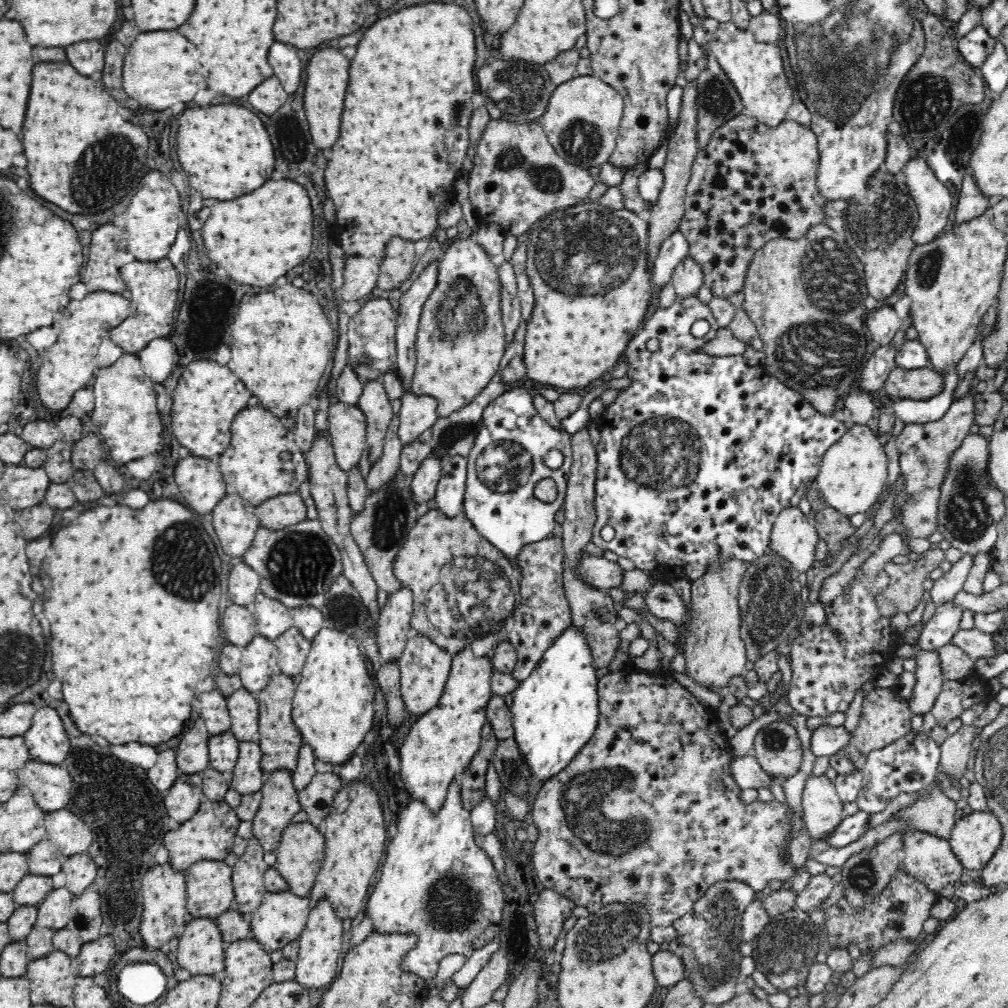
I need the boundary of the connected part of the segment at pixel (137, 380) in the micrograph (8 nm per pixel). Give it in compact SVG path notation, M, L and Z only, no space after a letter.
M124 353L110 368L100 368L94 378L96 408L92 412L94 430L100 434L102 442L108 446L112 460L126 464L136 458L160 452L164 448L164 426L160 412L156 408L154 382L144 374L136 354Z

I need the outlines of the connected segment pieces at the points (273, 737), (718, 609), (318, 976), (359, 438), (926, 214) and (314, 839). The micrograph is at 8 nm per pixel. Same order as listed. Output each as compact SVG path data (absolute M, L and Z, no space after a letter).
M279 672L274 674L268 684L260 691L253 693L259 704L259 746L262 752L261 769L263 772L274 772L280 769L293 771L297 766L300 748L304 741L291 717L291 702L296 690L292 677Z
M728 557L720 561L715 567L710 567L700 578L691 581L691 606L694 609L694 618L690 624L689 635L685 644L686 671L688 677L702 687L723 688L734 690L742 686L742 677L746 674L747 655L741 632L741 611L738 605L738 590L742 576L746 574L749 562Z
M321 899L319 904L311 908L307 918L306 926L301 932L299 942L299 953L295 966L295 979L304 988L328 988L332 984L335 976L340 972L340 956L342 956L342 940L344 940L344 928L347 923L336 916L332 903L326 899Z
M338 401L330 404L327 419L335 459L339 467L347 472L357 466L367 447L365 415L358 405Z
M912 158L905 164L901 173L905 176L906 186L911 198L915 201L918 212L918 222L916 222L912 240L917 245L932 242L948 226L948 218L950 218L952 207L954 207L952 194L948 191L944 183L937 180L934 172L922 158Z
M310 821L290 823L284 829L280 846L275 852L277 858L274 867L286 879L290 891L296 896L308 898L316 882L316 874L322 866L324 852L325 838L321 828Z

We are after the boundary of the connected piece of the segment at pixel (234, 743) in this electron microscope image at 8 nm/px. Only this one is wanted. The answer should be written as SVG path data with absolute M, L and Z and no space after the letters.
M231 731L211 735L208 740L209 767L230 776L239 757L239 741Z

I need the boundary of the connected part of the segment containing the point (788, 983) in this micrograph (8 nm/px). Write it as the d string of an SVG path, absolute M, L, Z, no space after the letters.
M790 909L775 917L770 917L769 923L752 942L755 970L762 972L779 991L804 986L809 970L806 960L815 962L816 954L820 948L820 935L819 926L813 923L809 913L802 909Z

